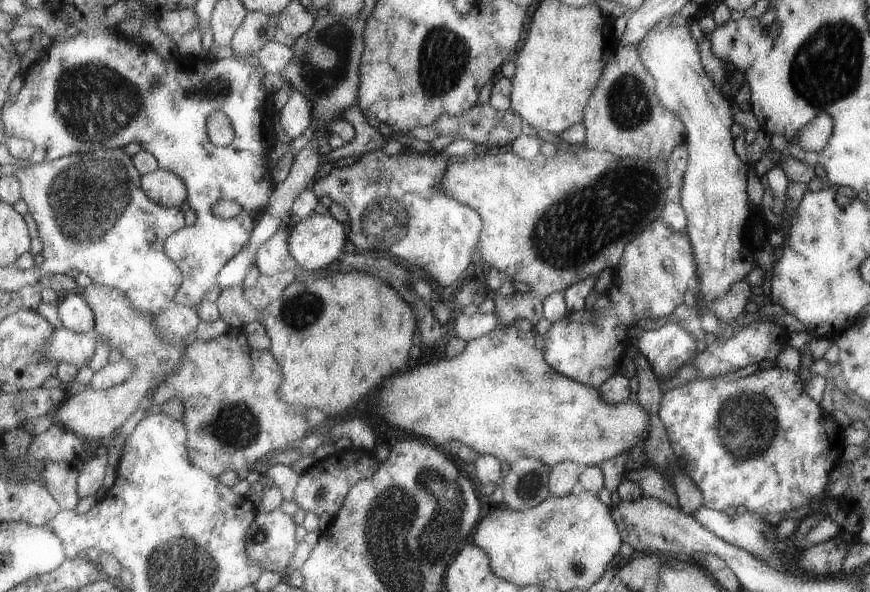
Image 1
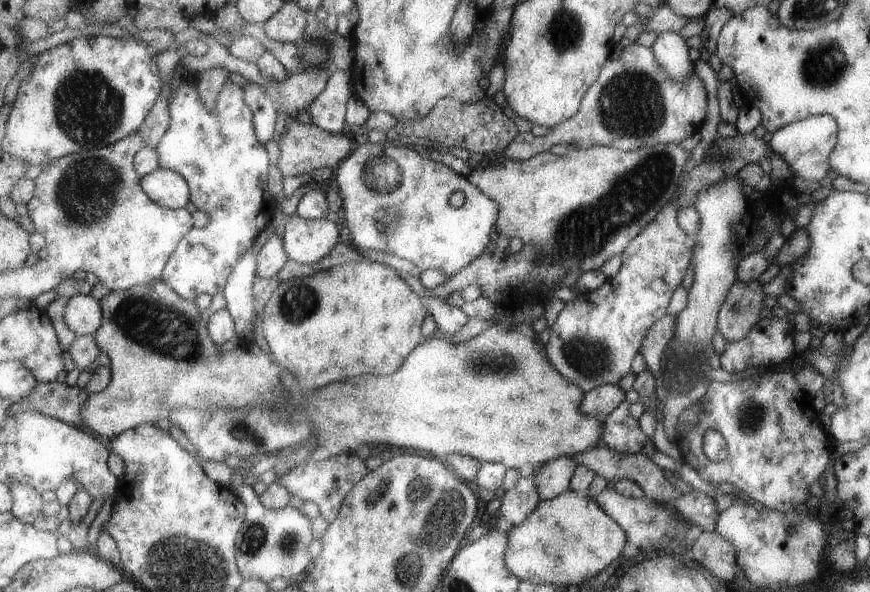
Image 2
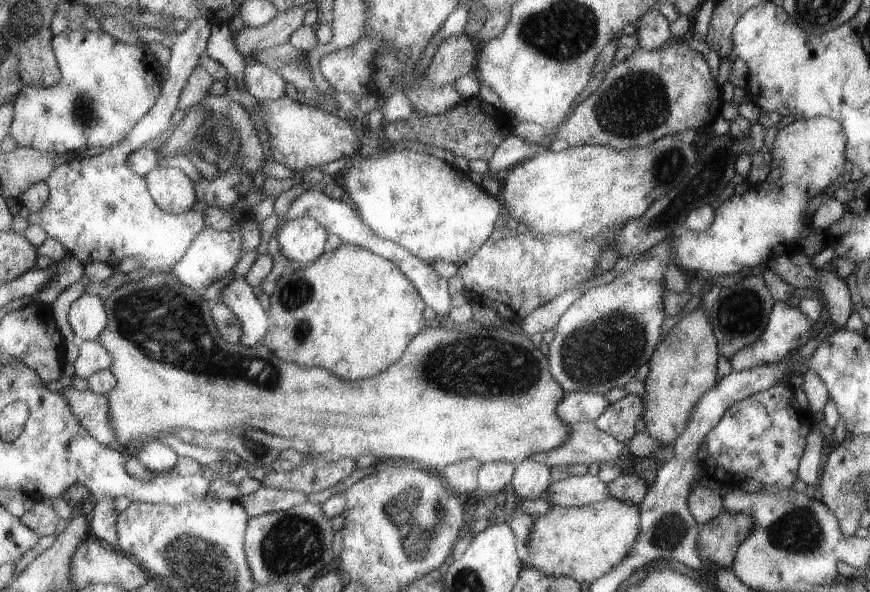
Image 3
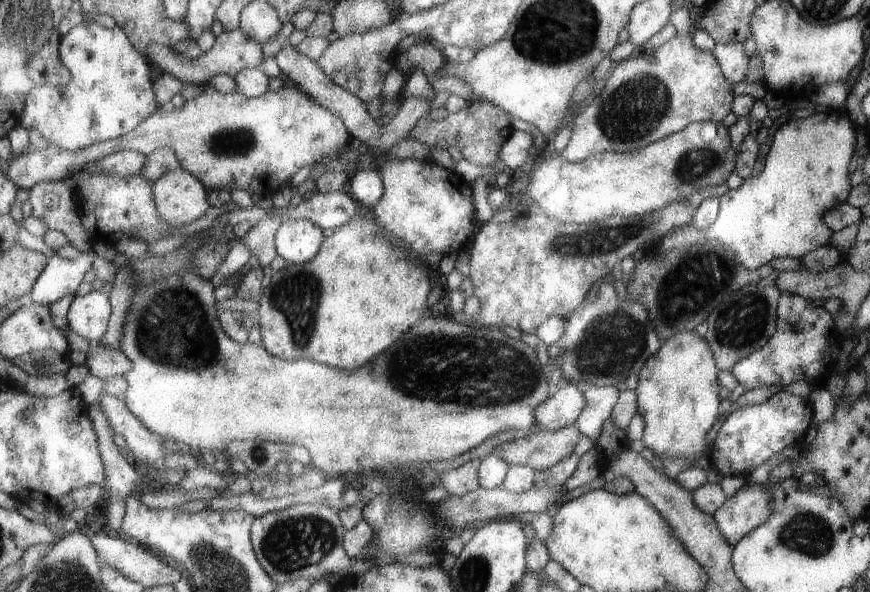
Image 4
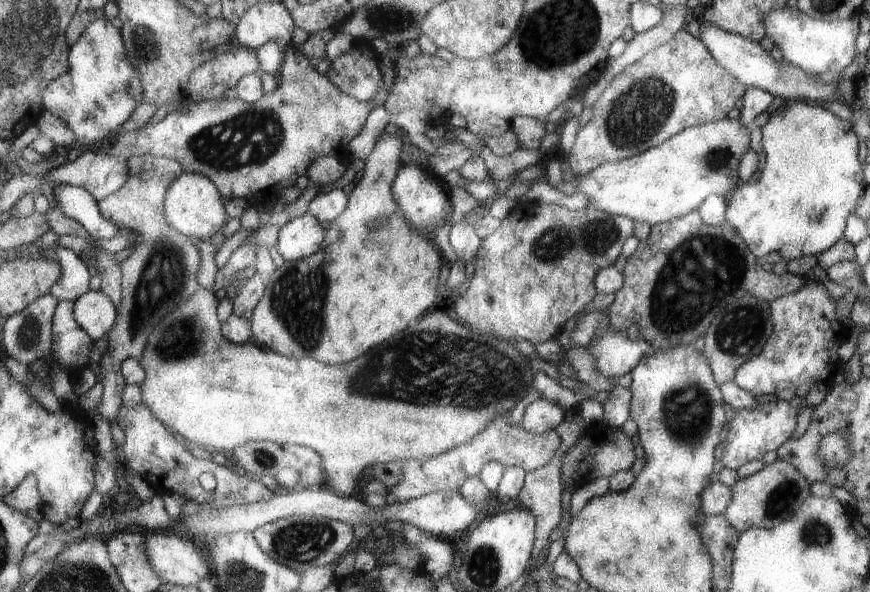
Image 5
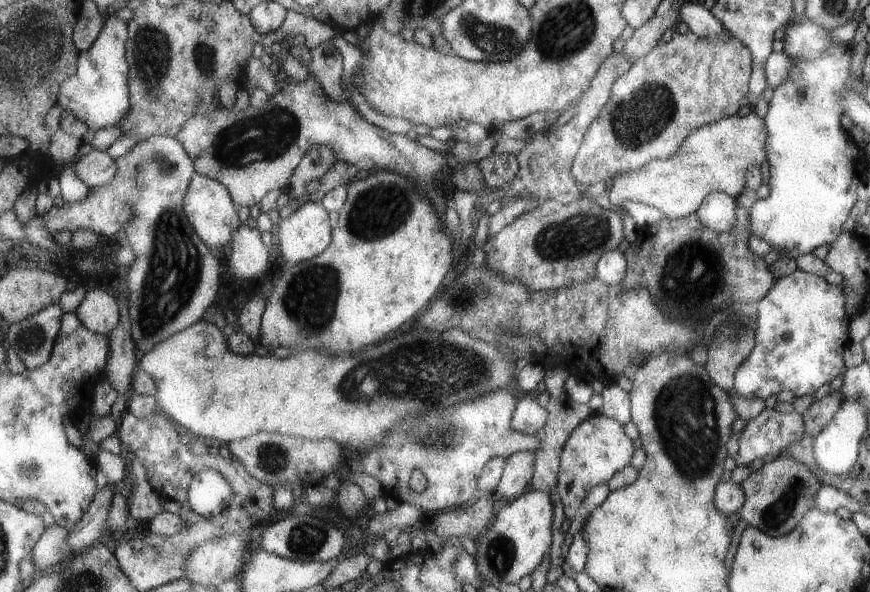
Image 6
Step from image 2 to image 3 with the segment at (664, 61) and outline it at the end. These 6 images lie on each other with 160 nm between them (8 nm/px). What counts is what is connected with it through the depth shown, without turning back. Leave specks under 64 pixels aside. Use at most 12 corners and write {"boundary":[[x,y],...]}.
{"boundary":[[649,9],[636,24],[638,47],[674,43],[669,20]]}

